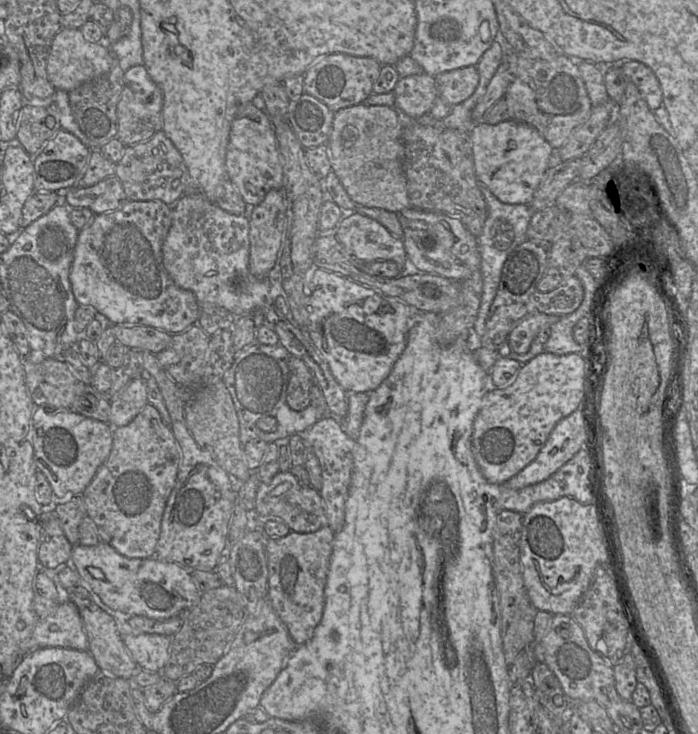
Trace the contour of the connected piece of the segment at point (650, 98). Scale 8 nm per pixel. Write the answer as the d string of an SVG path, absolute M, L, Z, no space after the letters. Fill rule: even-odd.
M624 61L620 64L626 83L632 82L638 88L650 110L655 111L662 104L662 90L654 72L638 61Z

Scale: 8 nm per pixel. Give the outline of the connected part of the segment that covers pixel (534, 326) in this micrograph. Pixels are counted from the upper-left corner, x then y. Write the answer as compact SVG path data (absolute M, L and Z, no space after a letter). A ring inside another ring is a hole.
M534 313L523 319L508 337L508 342L513 351L518 354L527 353L539 331L545 327L551 327L561 317L546 313Z

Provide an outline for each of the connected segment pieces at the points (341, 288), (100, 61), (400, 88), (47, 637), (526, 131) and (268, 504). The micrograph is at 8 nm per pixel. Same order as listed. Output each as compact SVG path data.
M316 266L311 269L302 281L301 305L307 312L307 336L310 338L323 359L327 362L336 381L349 393L372 392L384 381L391 372L393 365L405 349L408 333L416 323L416 315L419 313L418 309L398 298L381 294L370 287L352 281L338 273L327 271Z
M62 27L54 36L46 71L56 90L70 92L83 83L110 71L116 58L105 42L88 41L79 28Z
M427 73L399 77L393 93L395 96L394 108L403 111L413 119L429 113L438 97L435 79Z
M61 601L51 615L39 619L31 636L24 642L24 654L35 648L62 647L88 651L88 640L80 613L71 601Z
M508 119L491 125L477 122L469 132L472 142L474 170L479 183L483 183L493 195L506 204L530 204L534 192L548 169L548 162L553 151L552 146L532 126Z
M279 471L269 483L260 483L255 501L259 517L274 517L283 521L291 531L299 533L315 532L328 526L320 492L312 486L301 485L291 471Z

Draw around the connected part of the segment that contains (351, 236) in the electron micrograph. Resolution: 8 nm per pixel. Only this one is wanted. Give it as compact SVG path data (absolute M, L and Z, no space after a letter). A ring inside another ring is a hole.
M355 212L341 219L335 236L345 249L360 262L391 260L403 270L408 267L408 257L403 240L393 236L378 221Z

